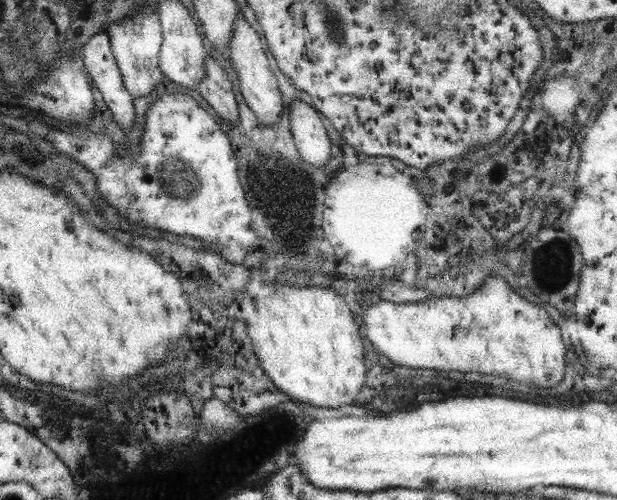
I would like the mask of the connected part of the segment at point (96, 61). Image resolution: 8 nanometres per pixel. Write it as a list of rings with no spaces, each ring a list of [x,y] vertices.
[[[99,32],[83,46],[82,57],[92,85],[101,91],[112,111],[113,123],[121,131],[135,126],[134,97],[124,86],[122,75],[111,52],[109,36]]]

